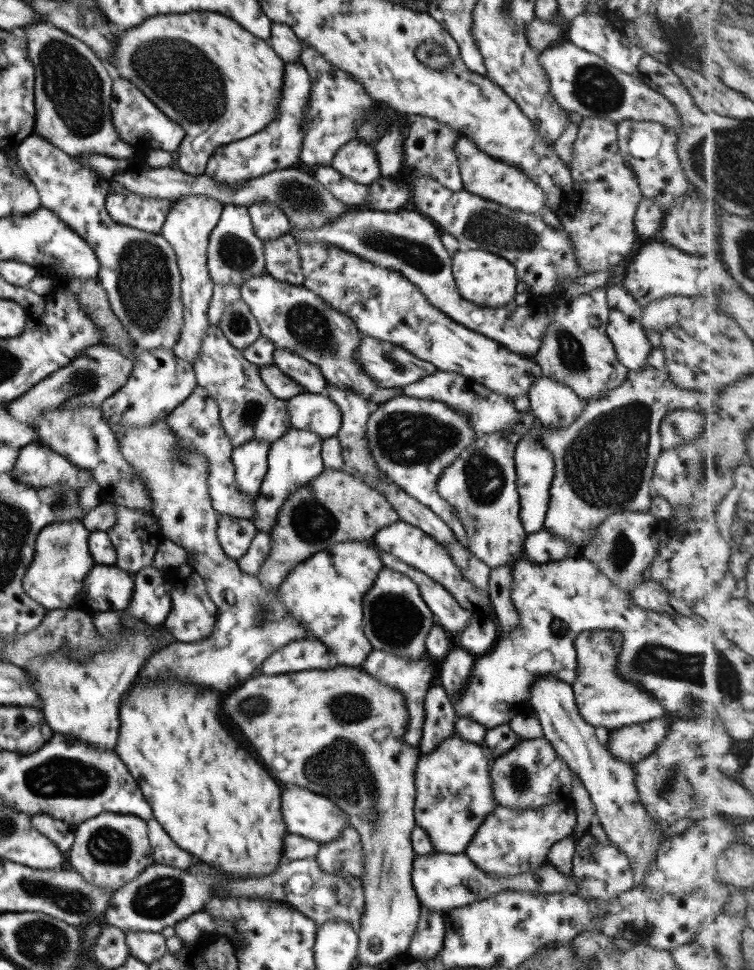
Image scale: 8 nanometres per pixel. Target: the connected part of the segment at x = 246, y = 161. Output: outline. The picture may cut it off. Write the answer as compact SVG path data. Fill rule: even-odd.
M300 58L286 64L285 68L280 116L254 136L219 146L210 156L204 173L220 181L222 185L240 185L252 177L261 177L275 170L292 167L300 160L300 150L305 136L302 128L306 124L306 106L312 94L312 80Z

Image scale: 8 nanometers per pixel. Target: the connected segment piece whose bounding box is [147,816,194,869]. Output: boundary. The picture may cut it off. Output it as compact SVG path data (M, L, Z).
M153 816L147 820L147 831L156 863L180 869L192 867L194 856L180 848Z

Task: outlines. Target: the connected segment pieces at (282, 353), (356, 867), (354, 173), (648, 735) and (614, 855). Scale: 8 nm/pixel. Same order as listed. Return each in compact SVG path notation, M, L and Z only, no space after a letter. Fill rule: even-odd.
M283 348L274 349L273 359L282 373L302 385L306 393L325 392L327 382L318 365L300 357L290 349Z
M346 825L334 841L321 843L315 857L324 873L336 876L338 873L348 873L362 882L364 852L358 831L352 825Z
M358 139L340 146L331 165L346 178L367 187L381 177L375 149Z
M658 718L652 722L616 729L611 732L605 744L614 757L624 762L637 763L650 756L658 745L664 742L668 730L670 730L670 720Z
M597 821L588 828L575 843L576 852L573 856L574 881L576 895L592 902L592 900L609 901L618 898L624 891L630 890L636 884L630 860L623 852L610 842L603 827Z

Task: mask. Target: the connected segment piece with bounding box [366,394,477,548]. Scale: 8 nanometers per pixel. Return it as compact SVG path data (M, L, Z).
M398 394L373 407L367 420L366 431L371 456L386 478L410 497L433 510L452 528L456 540L467 548L466 530L454 507L440 497L437 483L442 472L456 461L462 450L477 440L469 417L444 402Z

